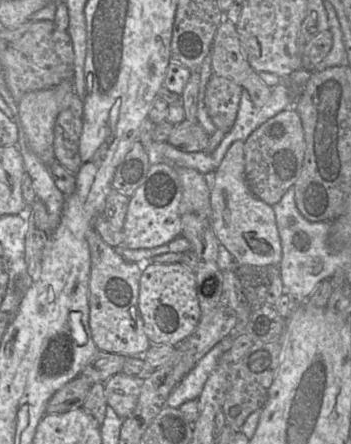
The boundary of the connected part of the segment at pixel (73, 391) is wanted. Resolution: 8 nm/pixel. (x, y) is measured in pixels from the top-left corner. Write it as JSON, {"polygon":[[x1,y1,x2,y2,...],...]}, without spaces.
{"polygon":[[78,376,53,394,47,403,46,414,58,414,82,408,91,383]]}

